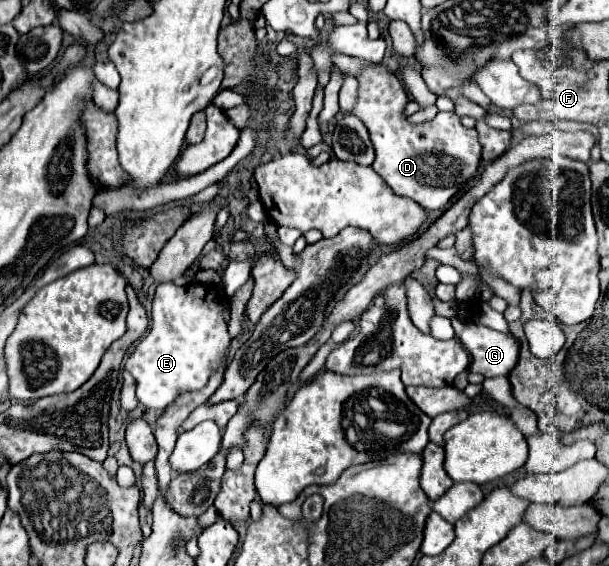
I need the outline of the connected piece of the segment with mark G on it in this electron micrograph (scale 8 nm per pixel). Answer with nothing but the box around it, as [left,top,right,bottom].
[450,304,518,378]

